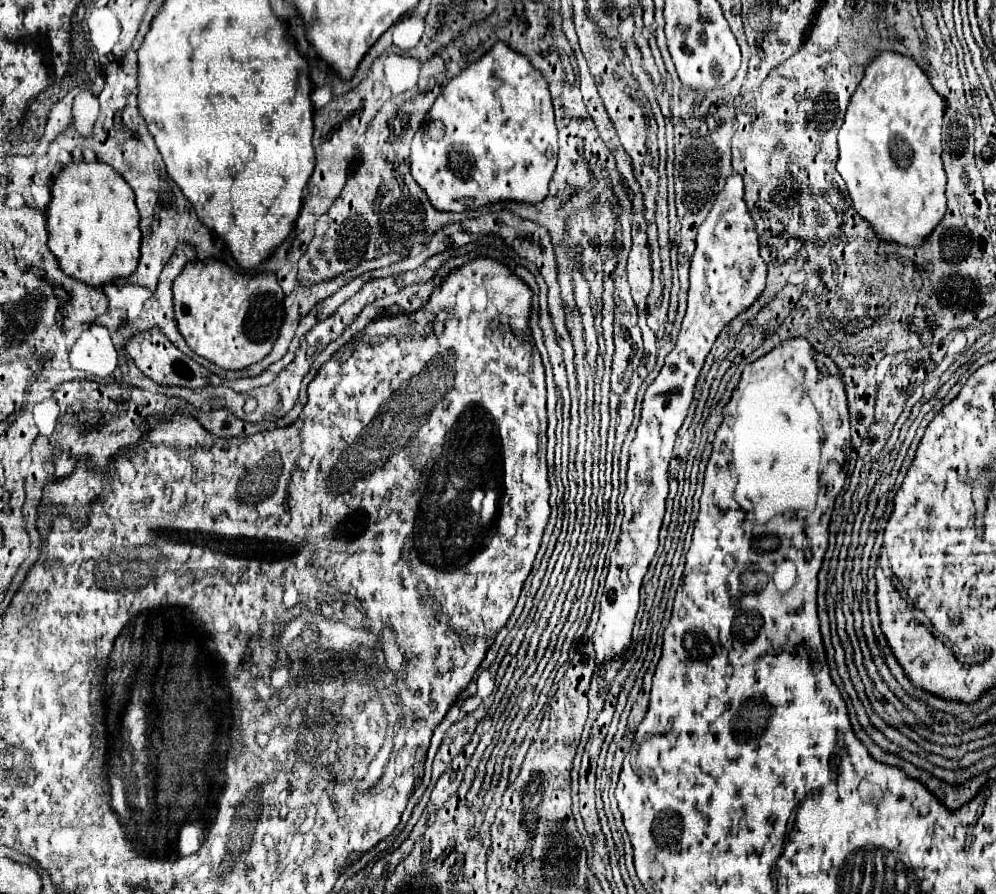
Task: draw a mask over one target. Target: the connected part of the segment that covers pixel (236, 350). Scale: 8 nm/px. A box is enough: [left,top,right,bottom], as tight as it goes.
[173,258,285,370]

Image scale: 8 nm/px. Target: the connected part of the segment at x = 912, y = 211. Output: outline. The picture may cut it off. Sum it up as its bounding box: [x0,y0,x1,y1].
[837,52,945,246]

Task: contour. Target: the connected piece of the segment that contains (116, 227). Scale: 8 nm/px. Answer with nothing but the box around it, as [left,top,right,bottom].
[47,162,141,286]

